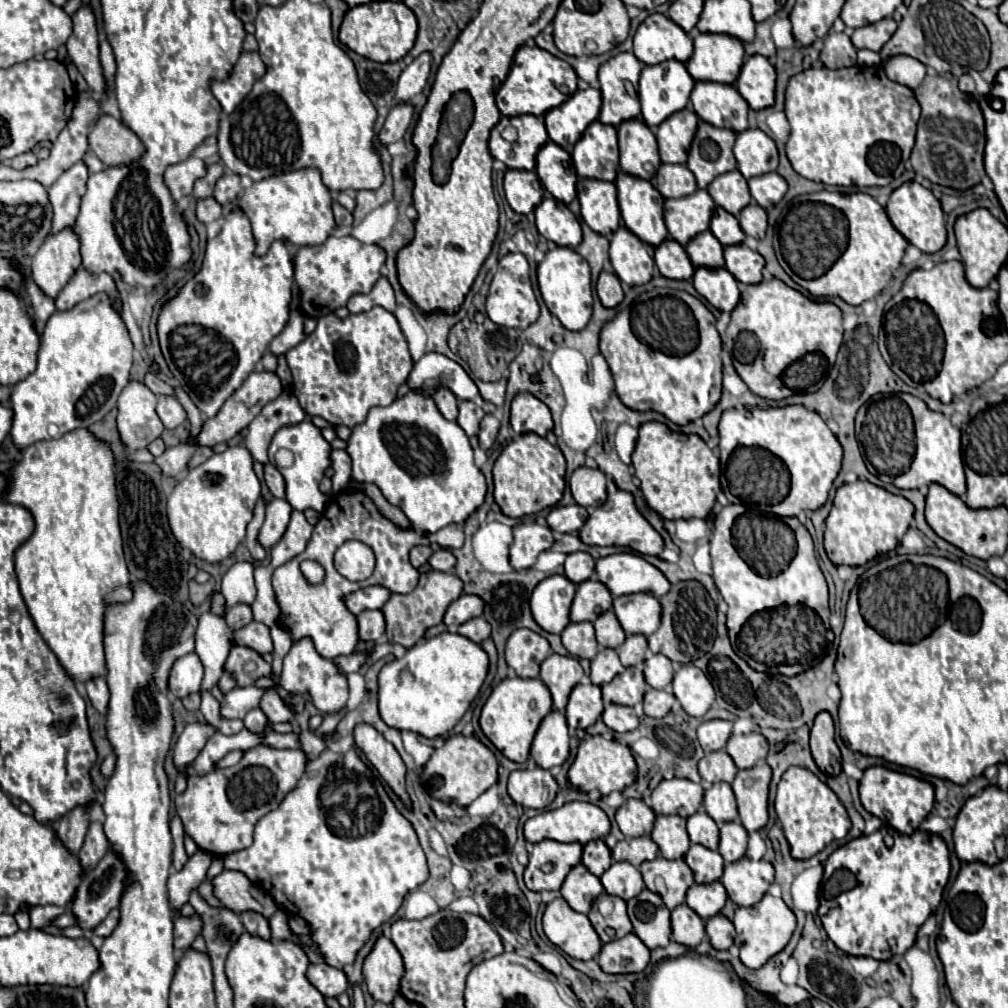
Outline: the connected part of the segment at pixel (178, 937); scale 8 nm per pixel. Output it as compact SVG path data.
M194 915L192 919L188 919L188 917L176 919L174 921L174 947L178 951L186 951L198 933L200 933L200 917L198 915Z

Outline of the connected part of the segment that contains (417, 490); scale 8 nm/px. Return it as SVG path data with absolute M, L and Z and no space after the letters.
M408 391L388 407L374 407L362 425L352 429L346 453L352 459L351 477L358 483L374 483L388 503L400 507L414 531L436 533L438 529L464 523L482 503L486 495L486 479L474 465L474 453L458 423L448 423L432 399L420 399Z

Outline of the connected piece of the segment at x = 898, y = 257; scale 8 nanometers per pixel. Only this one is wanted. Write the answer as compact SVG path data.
M822 190L812 195L802 195L794 199L794 204L823 203L840 209L850 223L850 241L840 259L832 265L828 273L818 279L806 281L806 291L814 297L840 297L848 305L862 305L864 301L874 299L894 277L894 271L900 267L908 241L894 229L886 211L866 193L840 193Z

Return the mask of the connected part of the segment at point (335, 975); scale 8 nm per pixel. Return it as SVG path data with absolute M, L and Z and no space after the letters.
M326 963L310 965L306 971L308 981L326 997L338 997L348 989L348 981L344 971L338 971L334 967L328 967Z

